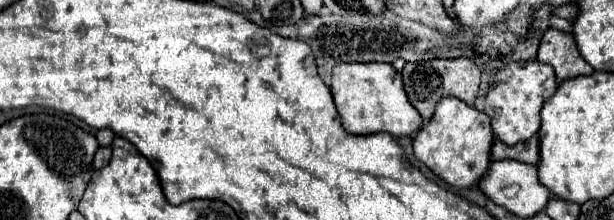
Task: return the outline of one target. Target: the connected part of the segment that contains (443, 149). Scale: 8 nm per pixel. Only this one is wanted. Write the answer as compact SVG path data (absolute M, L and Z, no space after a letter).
M444 97L436 103L432 119L428 119L414 135L412 147L414 155L446 183L454 187L470 187L476 185L488 171L492 141L494 133L486 113L466 105L456 97Z

